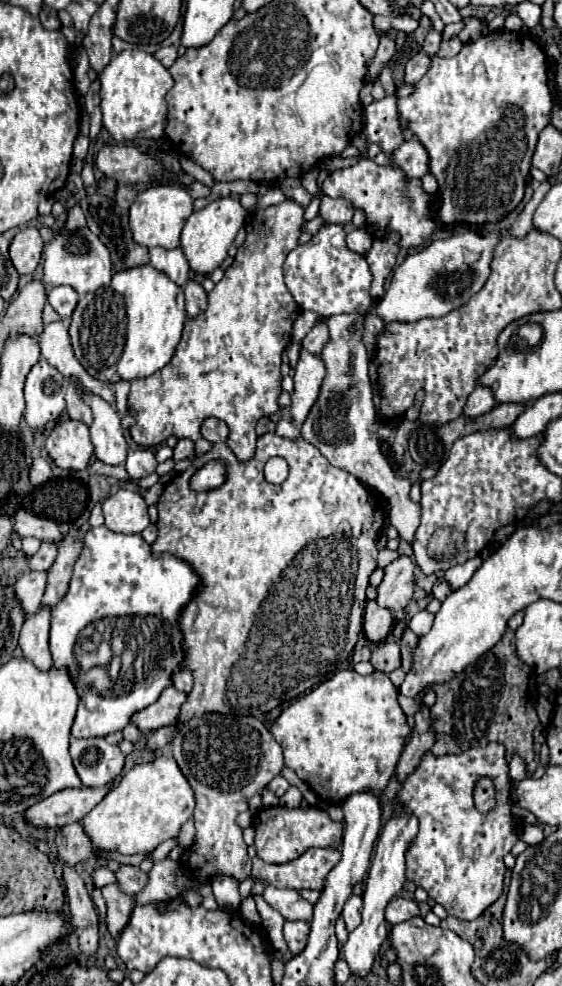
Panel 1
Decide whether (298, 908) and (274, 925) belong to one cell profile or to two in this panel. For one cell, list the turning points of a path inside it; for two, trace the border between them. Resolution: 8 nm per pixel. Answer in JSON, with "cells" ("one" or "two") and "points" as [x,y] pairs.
{"cells":"two","points":[[260,891],[267,904],[278,910],[286,921]]}

